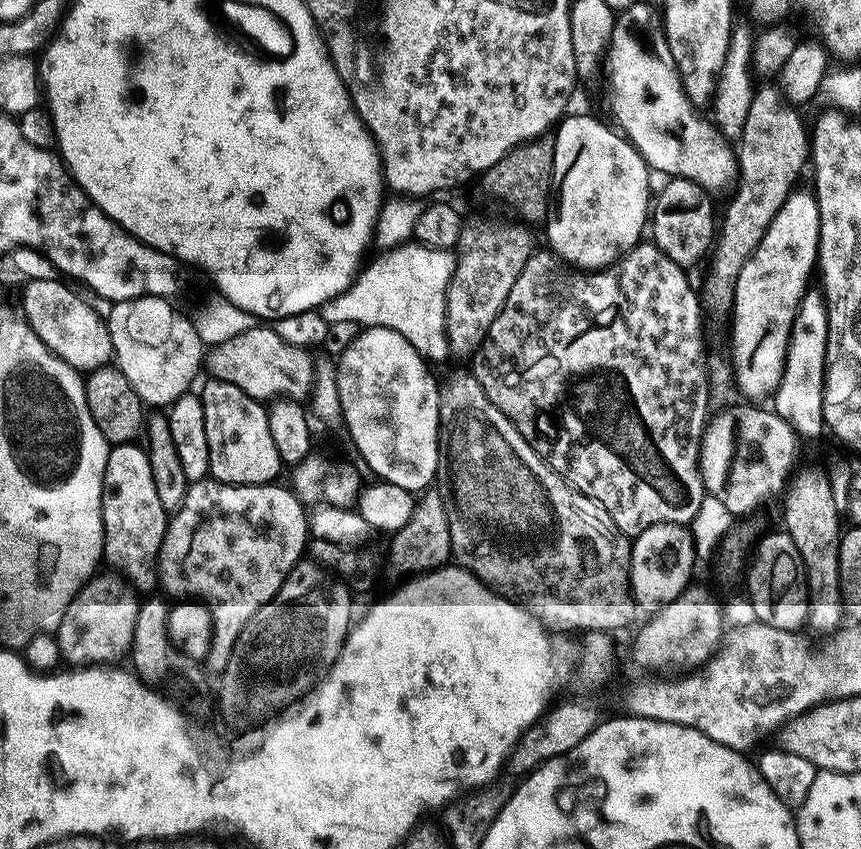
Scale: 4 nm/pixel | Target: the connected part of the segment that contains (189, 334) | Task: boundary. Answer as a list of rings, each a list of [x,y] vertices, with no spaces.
[[[139,296],[133,300],[117,300],[106,312],[106,323],[115,367],[130,382],[130,386],[138,394],[138,398],[153,409],[160,410],[171,406],[179,396],[185,395],[192,384],[192,379],[200,372],[200,364],[206,360],[206,345],[200,340],[196,326],[192,326],[186,317],[172,305],[171,299],[163,296]]]

